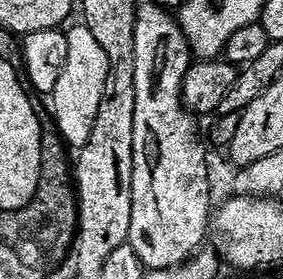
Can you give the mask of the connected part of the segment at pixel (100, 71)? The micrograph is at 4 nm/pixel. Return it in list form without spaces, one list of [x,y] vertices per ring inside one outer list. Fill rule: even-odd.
[[[84,25],[68,28],[67,65],[63,65],[63,73],[59,73],[59,81],[55,81],[55,89],[51,92],[51,110],[62,139],[70,148],[79,149],[87,141],[91,133],[91,125],[95,117],[95,109],[99,109],[99,93],[103,89],[103,81],[107,77],[107,57],[99,43]]]

